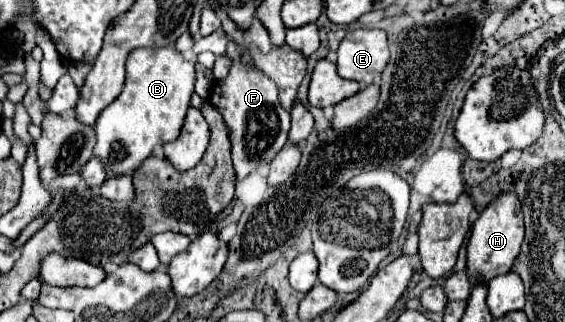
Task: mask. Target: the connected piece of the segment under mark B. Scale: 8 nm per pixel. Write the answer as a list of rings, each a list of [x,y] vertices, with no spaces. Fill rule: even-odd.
[[[137,48],[127,58],[125,86],[95,122],[97,144],[93,156],[103,162],[107,178],[133,174],[157,144],[179,138],[189,98],[195,84],[195,64],[187,62],[175,48]]]

